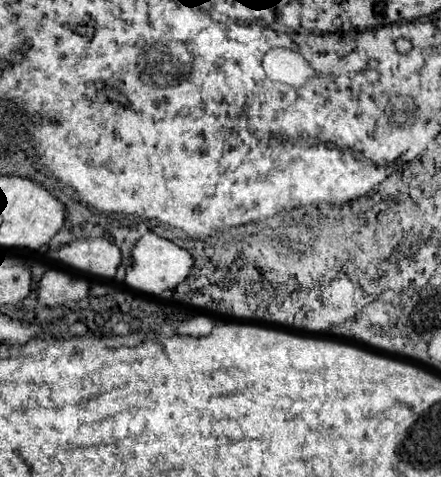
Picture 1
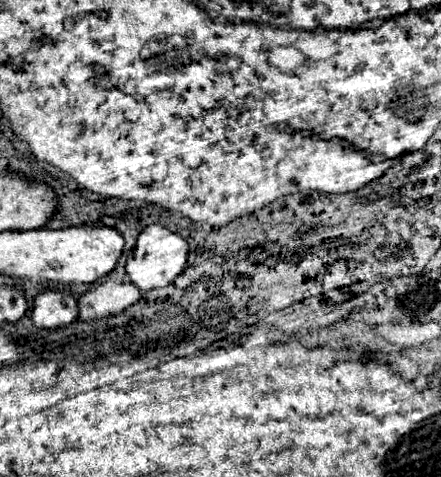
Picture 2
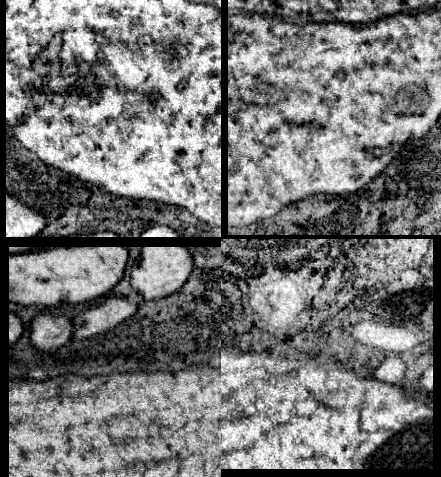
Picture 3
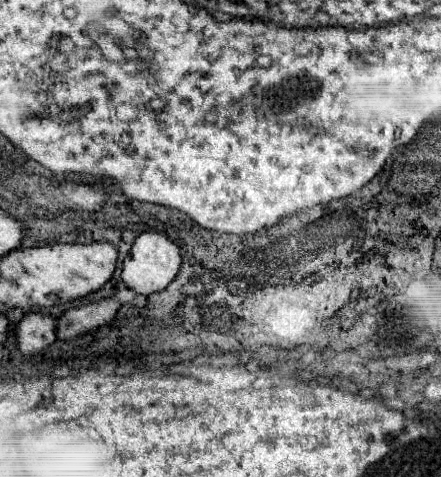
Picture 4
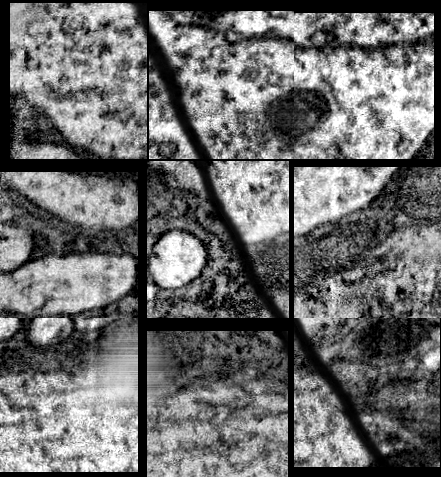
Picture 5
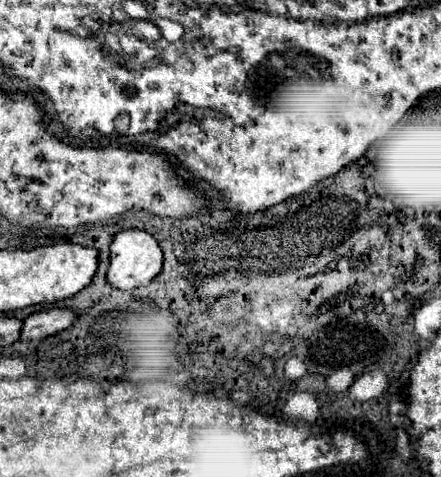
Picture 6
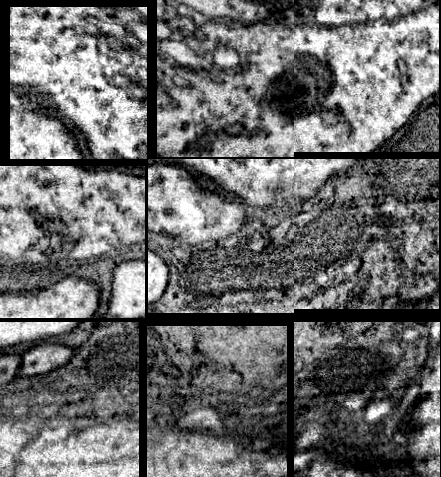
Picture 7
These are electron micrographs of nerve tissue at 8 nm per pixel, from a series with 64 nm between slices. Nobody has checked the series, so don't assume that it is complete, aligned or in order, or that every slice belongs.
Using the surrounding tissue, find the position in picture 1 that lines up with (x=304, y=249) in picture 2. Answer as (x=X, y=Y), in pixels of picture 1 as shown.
(x=307, y=270)

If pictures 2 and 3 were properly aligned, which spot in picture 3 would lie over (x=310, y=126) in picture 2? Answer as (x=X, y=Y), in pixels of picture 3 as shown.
(x=316, y=121)

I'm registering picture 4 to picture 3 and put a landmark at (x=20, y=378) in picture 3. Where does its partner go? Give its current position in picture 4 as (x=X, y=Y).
(x=12, y=370)

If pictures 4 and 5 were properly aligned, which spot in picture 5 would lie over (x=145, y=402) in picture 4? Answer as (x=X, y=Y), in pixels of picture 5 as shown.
(x=172, y=405)

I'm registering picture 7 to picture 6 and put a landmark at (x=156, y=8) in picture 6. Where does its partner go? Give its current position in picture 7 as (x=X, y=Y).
(x=181, y=27)

